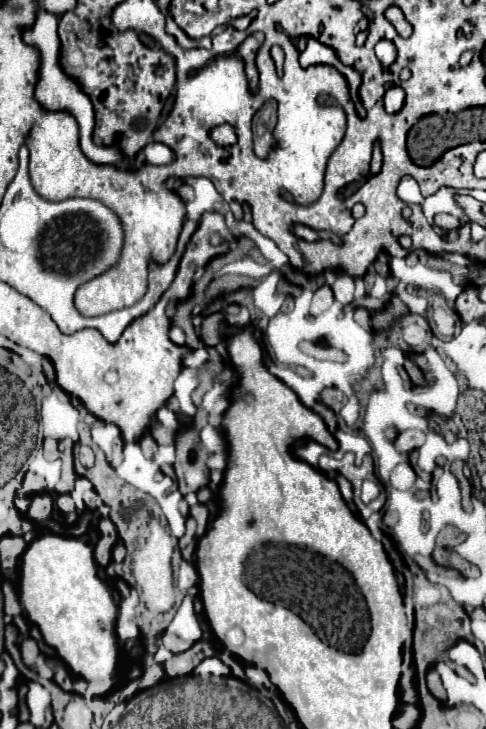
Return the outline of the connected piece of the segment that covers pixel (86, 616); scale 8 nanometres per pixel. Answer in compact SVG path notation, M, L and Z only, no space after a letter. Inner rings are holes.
M56 534L38 536L22 556L22 586L20 600L28 618L37 625L42 638L48 646L52 646L58 656L82 678L104 678L118 664L118 636L116 636L116 618L118 604L110 592L108 582L104 582L104 574L94 562L94 550L90 544L76 542L72 538L58 538Z

